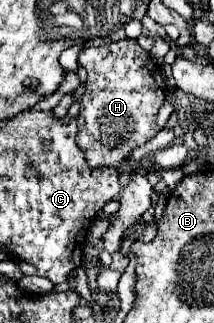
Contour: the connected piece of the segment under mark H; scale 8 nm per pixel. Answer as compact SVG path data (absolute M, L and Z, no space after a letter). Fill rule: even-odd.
M122 39L116 43L86 47L78 53L78 65L88 71L86 91L80 99L80 115L76 117L76 143L86 153L90 167L118 167L130 157L130 151L150 141L158 131L156 115L164 103L166 79L136 39Z

